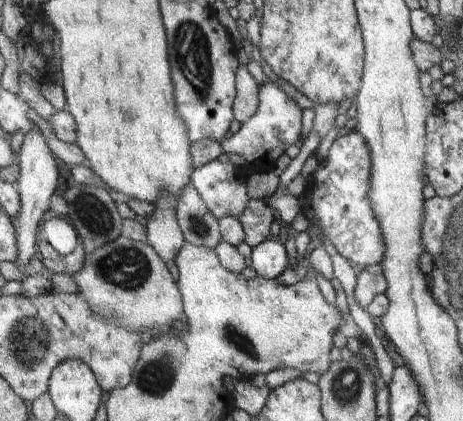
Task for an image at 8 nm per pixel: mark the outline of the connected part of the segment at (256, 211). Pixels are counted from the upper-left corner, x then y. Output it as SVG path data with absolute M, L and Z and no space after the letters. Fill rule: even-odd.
M250 199L240 215L240 225L245 232L245 241L251 247L258 246L270 236L269 228L276 220L267 201Z

